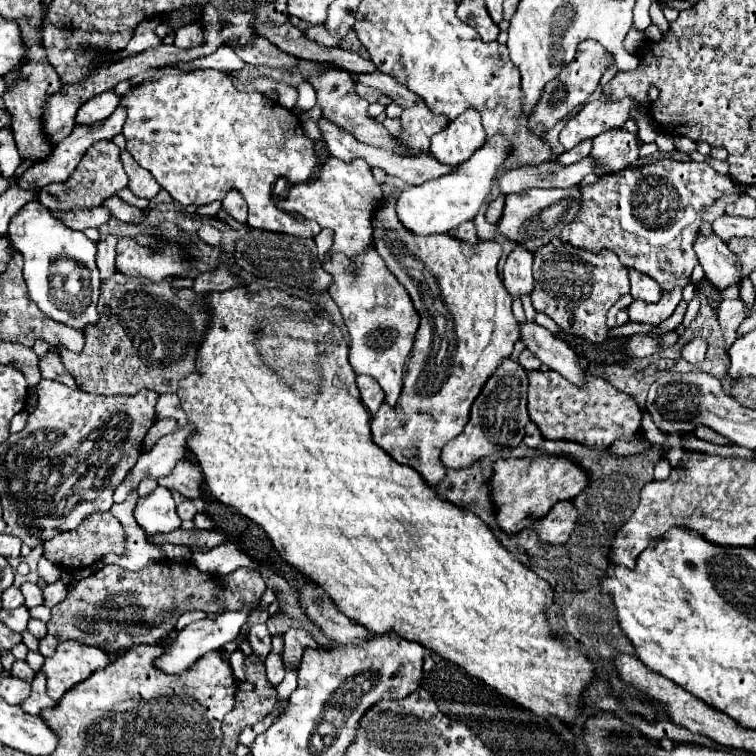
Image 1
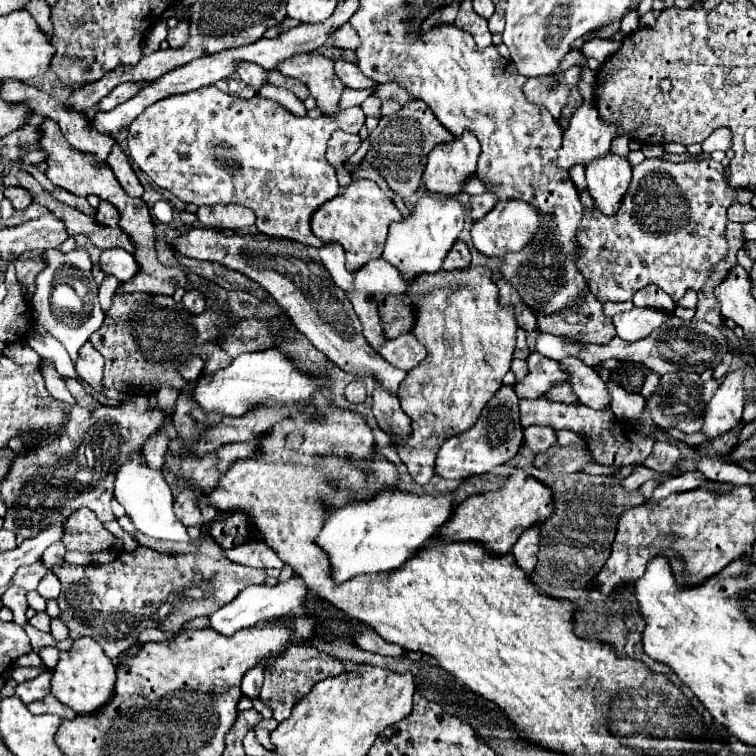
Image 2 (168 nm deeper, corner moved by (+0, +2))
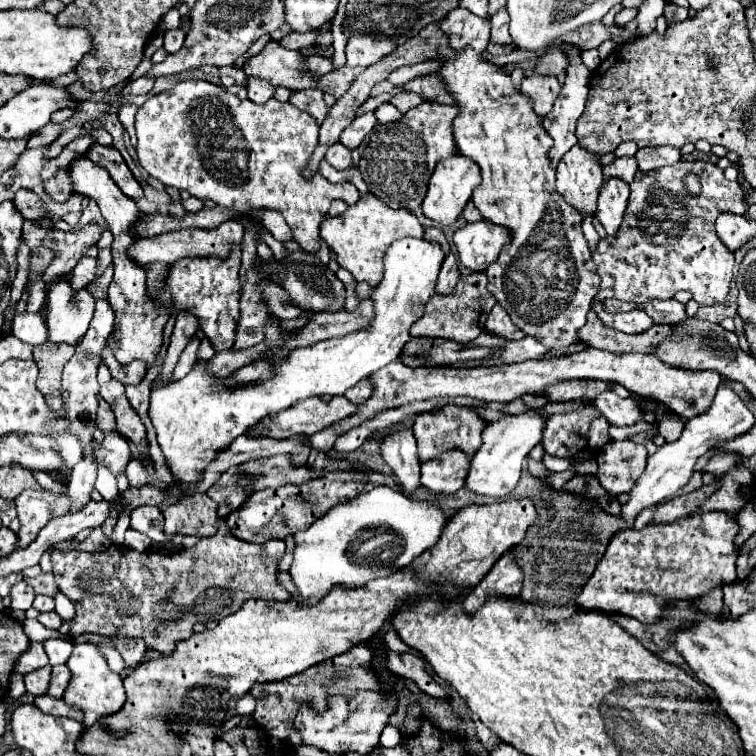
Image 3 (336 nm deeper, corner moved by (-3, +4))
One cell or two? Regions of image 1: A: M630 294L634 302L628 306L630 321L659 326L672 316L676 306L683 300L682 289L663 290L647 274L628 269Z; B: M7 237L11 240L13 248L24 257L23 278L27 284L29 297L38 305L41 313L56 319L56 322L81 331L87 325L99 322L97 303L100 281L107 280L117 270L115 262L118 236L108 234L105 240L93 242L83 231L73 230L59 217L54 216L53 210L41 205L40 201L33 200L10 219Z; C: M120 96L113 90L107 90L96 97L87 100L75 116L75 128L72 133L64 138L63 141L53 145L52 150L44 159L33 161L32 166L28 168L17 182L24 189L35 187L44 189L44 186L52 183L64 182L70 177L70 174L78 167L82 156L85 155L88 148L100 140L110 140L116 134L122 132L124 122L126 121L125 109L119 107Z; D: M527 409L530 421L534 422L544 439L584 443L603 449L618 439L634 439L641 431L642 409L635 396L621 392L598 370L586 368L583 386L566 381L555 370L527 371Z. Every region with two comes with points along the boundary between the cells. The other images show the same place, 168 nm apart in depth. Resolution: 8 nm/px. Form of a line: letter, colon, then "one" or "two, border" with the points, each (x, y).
A: two, border (661, 289), (659, 298), (655, 302), (634, 300)
B: two, border (97, 242), (94, 258), (98, 276), (101, 279)
C: two, border (118, 106), (108, 117), (101, 121), (89, 125), (78, 124), (75, 126)
D: one

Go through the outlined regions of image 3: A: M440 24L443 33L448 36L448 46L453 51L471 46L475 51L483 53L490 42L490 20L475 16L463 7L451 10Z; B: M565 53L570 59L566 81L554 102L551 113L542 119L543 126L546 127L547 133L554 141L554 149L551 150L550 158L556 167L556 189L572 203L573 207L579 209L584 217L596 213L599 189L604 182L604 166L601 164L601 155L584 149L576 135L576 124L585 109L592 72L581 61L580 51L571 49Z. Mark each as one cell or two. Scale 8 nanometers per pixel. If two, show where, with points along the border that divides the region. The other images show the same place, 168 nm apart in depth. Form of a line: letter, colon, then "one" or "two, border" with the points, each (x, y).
A: one
B: two, border (577, 140), (558, 160), (555, 166)

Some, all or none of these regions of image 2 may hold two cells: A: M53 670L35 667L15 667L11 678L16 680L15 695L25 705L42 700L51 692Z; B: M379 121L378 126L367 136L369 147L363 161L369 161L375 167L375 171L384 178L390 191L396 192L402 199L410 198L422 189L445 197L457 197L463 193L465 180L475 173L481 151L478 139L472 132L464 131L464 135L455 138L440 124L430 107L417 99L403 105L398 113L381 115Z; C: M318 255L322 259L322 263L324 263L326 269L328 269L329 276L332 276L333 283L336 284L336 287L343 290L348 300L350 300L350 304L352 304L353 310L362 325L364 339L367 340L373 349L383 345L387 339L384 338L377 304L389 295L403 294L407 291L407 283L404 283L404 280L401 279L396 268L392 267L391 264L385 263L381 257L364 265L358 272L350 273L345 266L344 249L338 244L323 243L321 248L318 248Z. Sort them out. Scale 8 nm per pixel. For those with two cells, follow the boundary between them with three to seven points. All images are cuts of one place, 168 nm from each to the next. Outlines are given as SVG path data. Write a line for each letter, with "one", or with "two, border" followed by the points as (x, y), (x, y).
A: two, border (43, 672), (30, 679), (17, 684)
B: two, border (454, 138), (435, 146), (427, 155), (420, 182), (423, 188)
C: one

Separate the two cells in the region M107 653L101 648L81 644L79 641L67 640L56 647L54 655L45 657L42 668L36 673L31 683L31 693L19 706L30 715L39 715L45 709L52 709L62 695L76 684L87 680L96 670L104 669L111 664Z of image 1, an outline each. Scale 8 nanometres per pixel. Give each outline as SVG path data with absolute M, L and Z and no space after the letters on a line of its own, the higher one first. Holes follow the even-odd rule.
M67 640L56 647L54 655L45 657L40 673L47 680L48 697L54 702L76 684L87 680L96 670L111 664L107 653L101 648Z
M40 671L36 673L35 678L31 683L31 693L24 699L19 706L30 715L39 715L43 713L45 709L52 709L56 706L57 702L51 700L47 693L47 680L45 674L41 674Z

